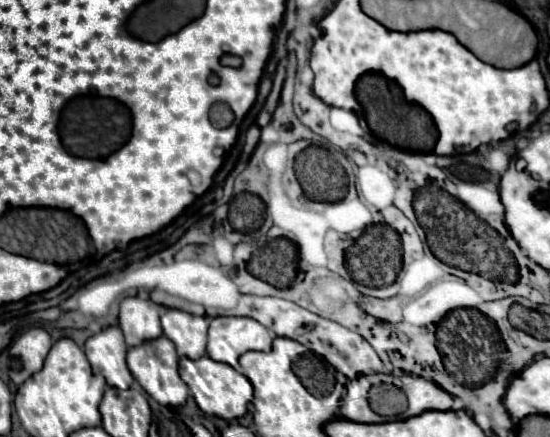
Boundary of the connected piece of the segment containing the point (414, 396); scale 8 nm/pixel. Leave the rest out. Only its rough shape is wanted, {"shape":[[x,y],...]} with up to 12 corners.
{"shape":[[405,375],[407,417],[449,411],[453,395],[423,377]]}

